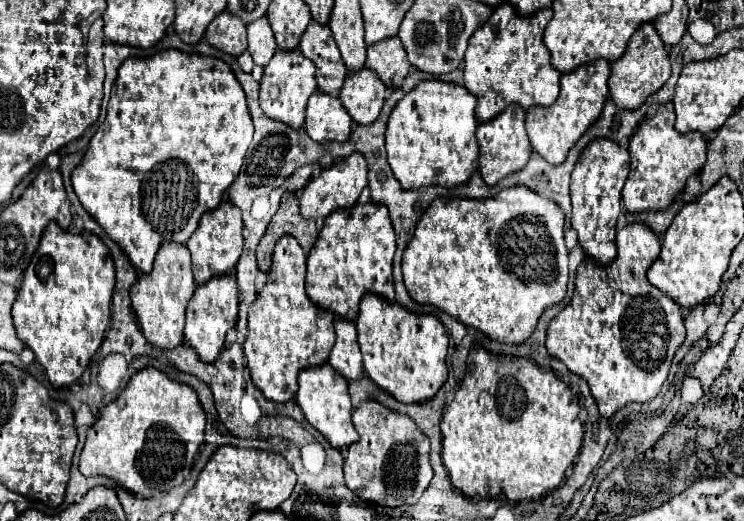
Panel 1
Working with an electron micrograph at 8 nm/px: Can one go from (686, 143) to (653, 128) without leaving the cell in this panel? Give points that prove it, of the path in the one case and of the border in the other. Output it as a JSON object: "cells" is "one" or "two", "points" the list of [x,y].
{"cells":"one","points":[[666,142]]}

